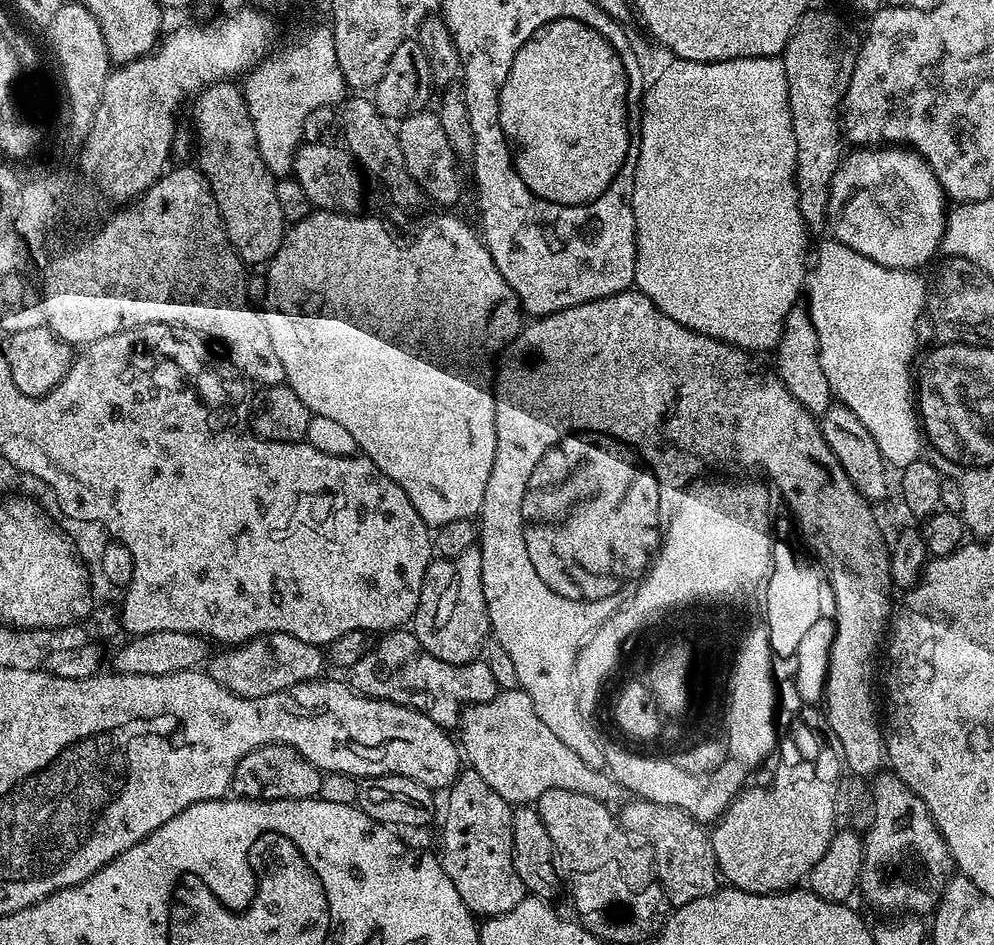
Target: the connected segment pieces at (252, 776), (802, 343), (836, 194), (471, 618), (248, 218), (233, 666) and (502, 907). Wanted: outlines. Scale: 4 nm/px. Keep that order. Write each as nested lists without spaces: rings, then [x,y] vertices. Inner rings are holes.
[[[267,744],[258,750],[250,750],[250,754],[246,754],[242,762],[238,762],[232,775],[230,792],[233,797],[242,800],[311,800],[319,797],[321,779],[320,769],[302,758],[298,748],[292,748],[289,744]]]
[[[798,302],[786,316],[782,338],[774,350],[775,356],[776,374],[794,394],[795,400],[813,416],[823,417],[833,404],[834,397],[826,379],[825,371],[822,370],[818,334],[814,328],[811,311],[805,303]]]
[[[866,146],[847,153],[830,185],[827,208],[835,241],[888,269],[915,271],[940,249],[947,220],[944,188],[924,157],[900,146]]]
[[[474,546],[457,556],[433,559],[424,575],[422,594],[418,598],[416,613],[411,618],[410,630],[421,646],[442,662],[470,664],[481,655],[484,642],[490,636],[490,625],[486,598],[482,590],[482,554],[479,547]]]
[[[219,80],[216,84],[209,84],[195,97],[195,100],[196,128],[200,131],[198,167],[208,180],[210,190],[214,194],[214,202],[224,223],[224,232],[228,236],[228,241],[236,249],[236,255],[245,265],[267,265],[284,241],[286,221],[282,214],[282,206],[278,206],[277,177],[272,175],[271,170],[263,162],[262,154],[259,153],[258,142],[255,141],[254,124],[251,121],[250,110],[247,109],[241,85],[232,80]]]
[[[270,632],[267,636],[256,636],[245,644],[220,650],[207,661],[208,675],[226,690],[236,696],[246,698],[262,698],[266,694],[287,692],[290,686],[305,684],[311,680],[319,680],[325,675],[326,652],[321,645],[302,642],[302,638],[294,638],[285,632]]]
[[[471,770],[461,771],[446,796],[448,809],[442,812],[444,833],[438,855],[450,882],[454,882],[454,890],[458,890],[458,898],[480,918],[512,912],[518,902],[526,899],[524,883],[512,861],[513,805],[494,794],[486,781]]]

